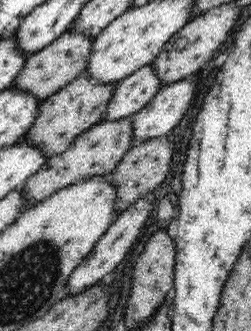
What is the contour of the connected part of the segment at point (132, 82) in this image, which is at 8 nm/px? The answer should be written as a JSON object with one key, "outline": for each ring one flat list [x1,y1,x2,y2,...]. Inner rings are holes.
{"outline":[[146,65,117,82,116,92,108,102,103,119,115,119,136,114,161,89,160,77,154,65]]}

